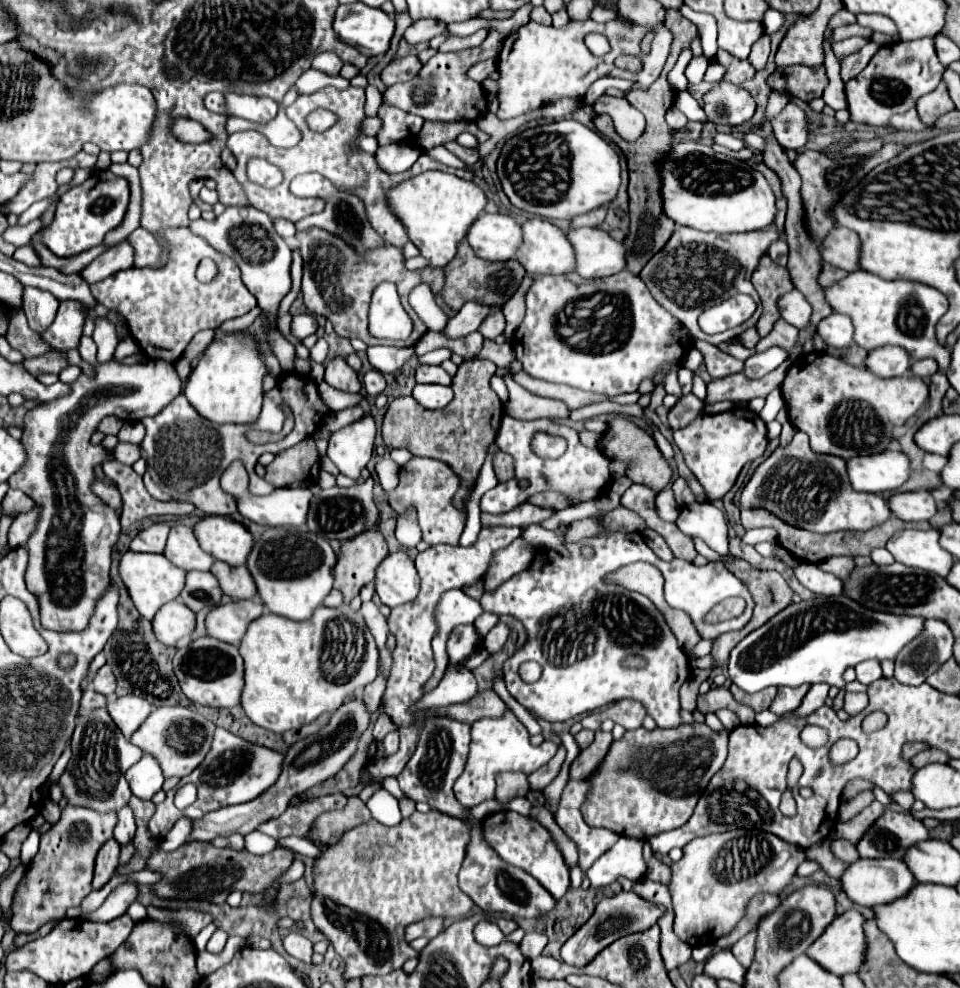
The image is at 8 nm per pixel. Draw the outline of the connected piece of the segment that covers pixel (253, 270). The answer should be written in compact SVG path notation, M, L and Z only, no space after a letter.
M249 204L247 206L229 206L213 222L207 222L203 218L191 222L189 230L193 234L201 236L203 240L207 240L221 254L233 258L241 268L243 284L257 298L257 304L261 306L263 314L267 314L267 316L277 314L279 302L291 290L291 274L289 274L291 248L275 232L273 220L265 212L261 212Z

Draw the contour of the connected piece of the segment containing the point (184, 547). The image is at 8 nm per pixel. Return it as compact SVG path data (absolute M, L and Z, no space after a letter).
M177 524L171 528L169 542L167 542L163 554L175 566L179 566L187 572L189 570L209 570L215 562L215 558L199 546L193 530L183 526L183 524Z

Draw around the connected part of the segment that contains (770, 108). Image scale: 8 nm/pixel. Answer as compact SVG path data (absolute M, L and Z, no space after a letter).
M771 90L771 94L769 94L769 104L767 104L767 118L773 118L773 114L777 114L789 100L791 100L791 94L789 94L789 92Z

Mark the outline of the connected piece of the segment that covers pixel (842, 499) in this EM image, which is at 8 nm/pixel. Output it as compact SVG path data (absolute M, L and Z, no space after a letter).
M797 432L793 442L777 448L753 474L743 488L739 506L745 510L767 510L783 522L817 534L839 530L865 532L893 518L889 502L879 494L853 490L847 474L847 462L831 454L817 454L809 448L809 436Z

